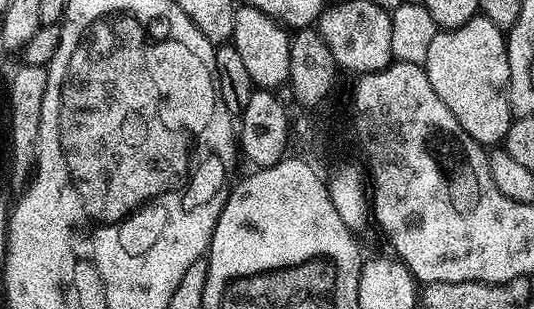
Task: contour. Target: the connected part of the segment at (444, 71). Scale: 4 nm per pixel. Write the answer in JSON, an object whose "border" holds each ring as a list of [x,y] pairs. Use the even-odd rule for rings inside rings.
{"border":[[[475,16],[455,30],[439,29],[428,47],[425,68],[428,81],[432,84],[432,92],[444,100],[448,112],[456,116],[456,121],[472,140],[476,140],[484,148],[494,148],[505,139],[512,121],[506,86],[510,83],[508,72],[508,52],[506,51],[507,35],[492,20]]]}

